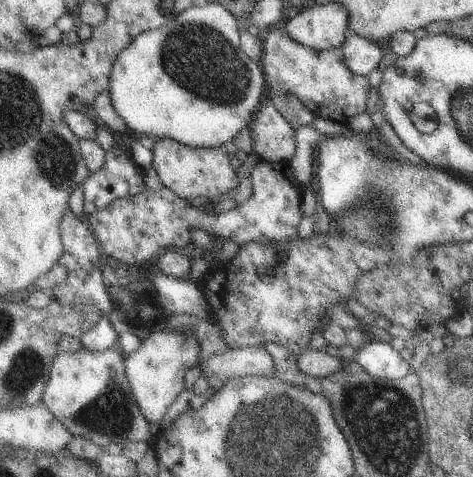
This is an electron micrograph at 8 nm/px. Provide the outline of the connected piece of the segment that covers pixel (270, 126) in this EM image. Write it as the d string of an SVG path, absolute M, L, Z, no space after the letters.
M271 104L260 108L250 122L253 151L275 165L289 161L297 149L296 131Z

